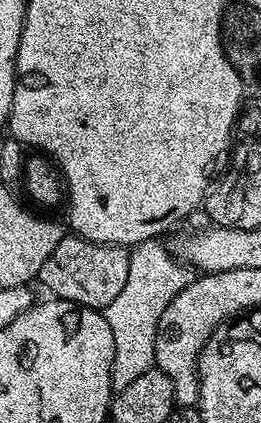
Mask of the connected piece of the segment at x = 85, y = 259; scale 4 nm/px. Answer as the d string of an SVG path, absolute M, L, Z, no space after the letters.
M64 235L60 243L56 243L56 251L52 251L44 267L40 267L37 280L42 281L43 287L50 292L47 294L57 300L102 311L124 288L129 262L129 252L121 245L102 245L99 241L89 241L77 235Z

